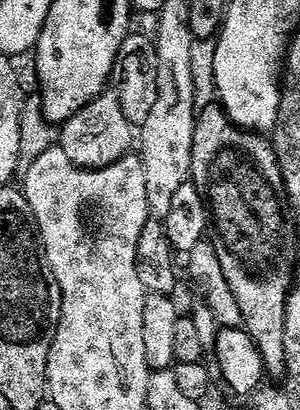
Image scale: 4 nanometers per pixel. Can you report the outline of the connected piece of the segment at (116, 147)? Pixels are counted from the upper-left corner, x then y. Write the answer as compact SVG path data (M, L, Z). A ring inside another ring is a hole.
M105 90L94 102L90 102L74 118L59 129L58 146L80 168L105 168L129 155L132 148L134 125L128 121L115 91Z

